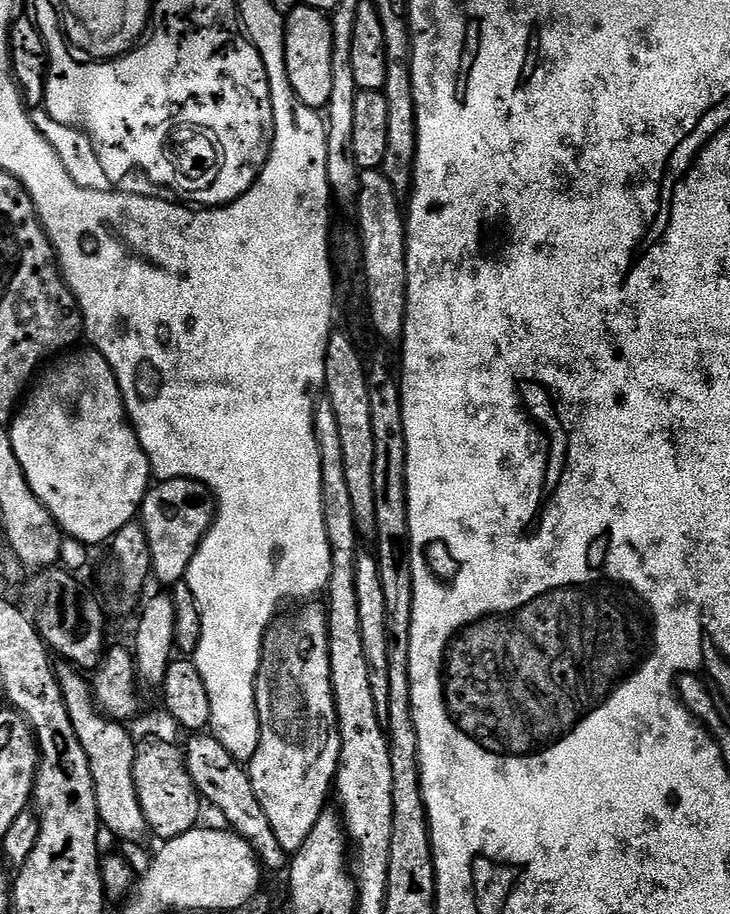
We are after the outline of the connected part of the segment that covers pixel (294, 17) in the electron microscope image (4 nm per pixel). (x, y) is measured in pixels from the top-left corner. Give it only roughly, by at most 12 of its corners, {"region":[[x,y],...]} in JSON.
{"region":[[317,8],[286,16],[284,72],[306,108],[327,109],[332,31]]}

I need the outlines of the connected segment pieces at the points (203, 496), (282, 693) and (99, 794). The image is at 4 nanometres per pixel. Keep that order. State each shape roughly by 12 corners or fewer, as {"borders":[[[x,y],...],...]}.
{"borders":[[[196,480],[153,483],[138,513],[151,575],[176,584],[214,519]],[[328,613],[277,615],[246,764],[278,845],[310,838],[340,764]],[[58,672],[74,734],[90,762],[100,823],[140,840],[137,741],[96,707],[91,683]]]}

